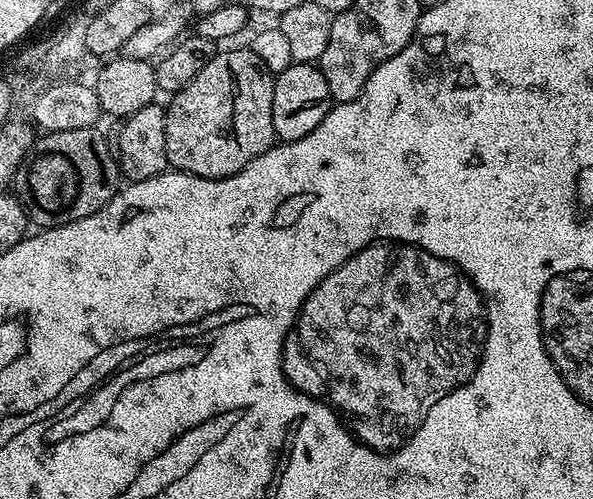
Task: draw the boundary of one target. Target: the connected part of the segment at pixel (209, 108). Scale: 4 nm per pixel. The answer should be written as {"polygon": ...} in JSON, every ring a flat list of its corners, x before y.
{"polygon":[[250,47,227,49,224,53,223,50,216,52,215,57,209,59,209,63,205,63,205,67,201,67,201,71,197,71,195,78,179,93,174,94,170,101,171,106,168,104,165,109,167,115,165,119,165,151,167,152,167,164,172,170,212,179,232,177,235,173,242,171,250,161,257,159,262,153,267,152,276,144,277,138,273,127,273,77,263,68,263,64,257,59,257,55]]}

